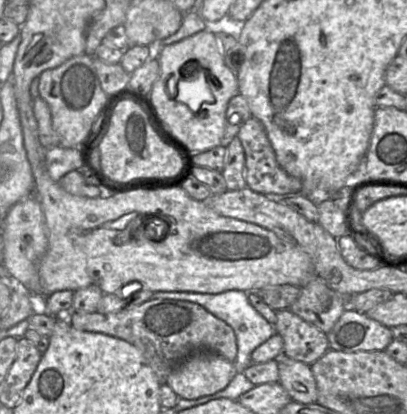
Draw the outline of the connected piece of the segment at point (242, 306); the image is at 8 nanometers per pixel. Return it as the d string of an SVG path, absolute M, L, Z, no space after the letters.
M226 291L220 294L193 292L154 292L153 299L173 299L194 302L226 322L232 327L237 342L237 356L233 362L237 373L243 373L251 362L253 351L275 334L274 325L270 324L249 302L248 293L244 291Z

